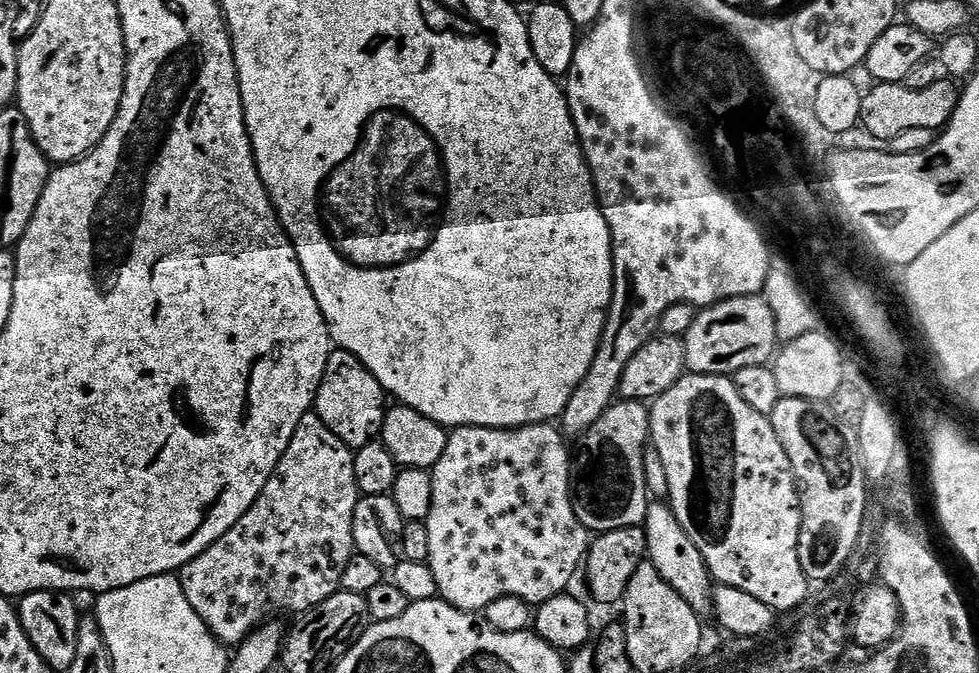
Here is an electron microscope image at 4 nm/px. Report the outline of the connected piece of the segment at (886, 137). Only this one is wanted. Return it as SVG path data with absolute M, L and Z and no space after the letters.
M939 78L931 86L918 91L906 88L902 82L878 82L872 87L861 97L859 123L874 139L884 144L891 143L902 132L913 128L941 131L956 113L961 93L959 85L950 78Z

